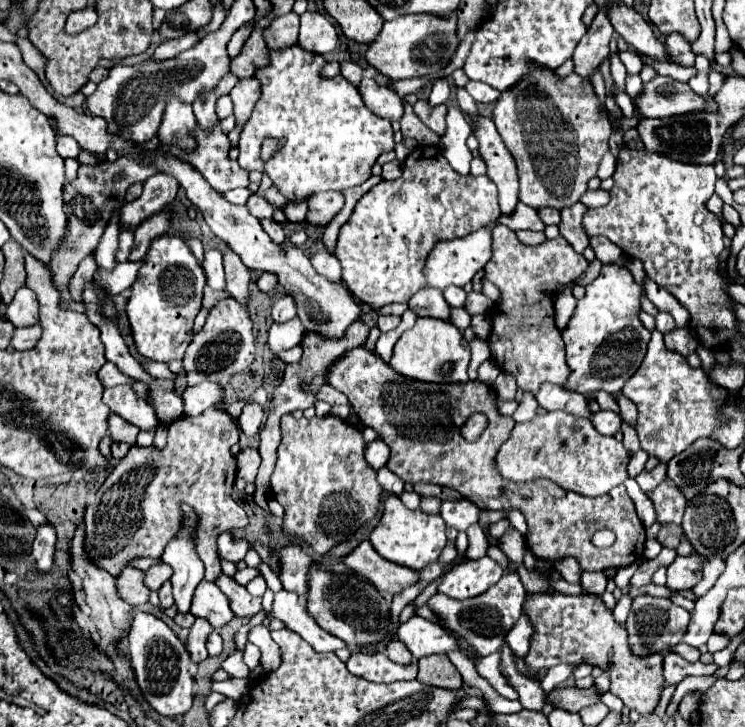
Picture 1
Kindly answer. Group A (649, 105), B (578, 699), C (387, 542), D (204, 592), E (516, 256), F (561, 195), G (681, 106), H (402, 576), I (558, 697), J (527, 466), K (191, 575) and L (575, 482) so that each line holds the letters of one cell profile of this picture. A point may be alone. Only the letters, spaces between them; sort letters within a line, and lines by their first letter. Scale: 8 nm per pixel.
A G
B I
C
D
E
F
H
J L
K

